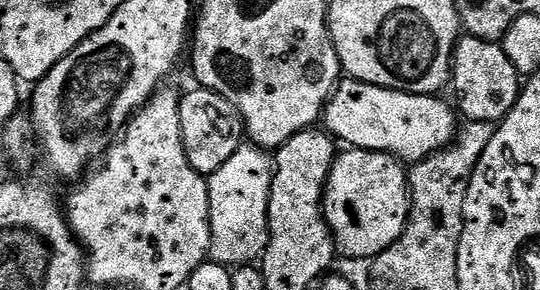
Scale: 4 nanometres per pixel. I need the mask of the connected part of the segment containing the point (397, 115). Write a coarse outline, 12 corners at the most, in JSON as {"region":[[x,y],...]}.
{"region":[[345,77],[323,127],[412,165],[452,144],[437,95]]}

